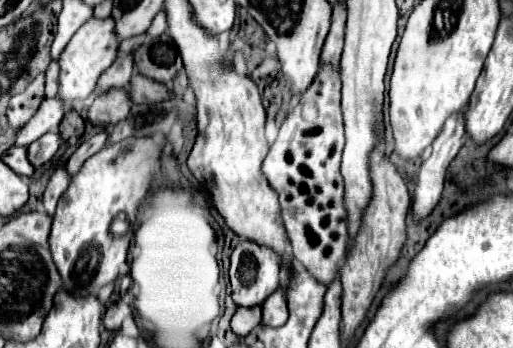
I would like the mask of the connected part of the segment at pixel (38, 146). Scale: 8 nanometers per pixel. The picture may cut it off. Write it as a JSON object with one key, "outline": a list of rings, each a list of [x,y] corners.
{"outline":[[[45,133],[39,141],[33,141],[29,147],[27,147],[27,157],[31,161],[33,167],[39,167],[47,161],[53,159],[53,155],[57,153],[61,145],[61,137],[59,133]]]}

